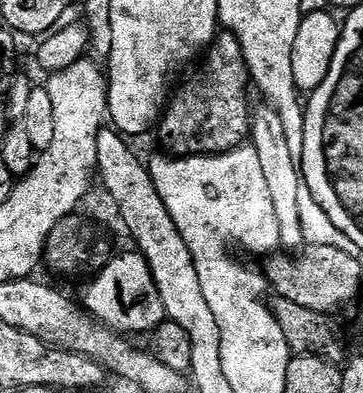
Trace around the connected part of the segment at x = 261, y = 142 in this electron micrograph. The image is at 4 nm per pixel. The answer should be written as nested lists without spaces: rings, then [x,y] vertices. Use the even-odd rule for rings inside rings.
[[[262,103],[259,109],[257,106],[253,110],[249,136],[252,138],[256,155],[260,155],[260,167],[264,167],[264,180],[268,182],[268,192],[272,194],[272,208],[276,211],[276,219],[280,226],[281,248],[286,251],[301,250],[307,242],[301,229],[300,208],[296,201],[299,194],[300,165],[292,155],[292,151],[288,151],[288,137],[284,135],[284,125],[280,123],[280,115],[271,109],[269,104]]]

